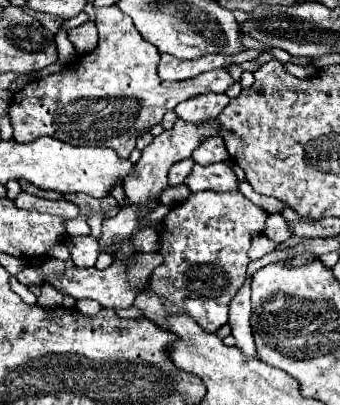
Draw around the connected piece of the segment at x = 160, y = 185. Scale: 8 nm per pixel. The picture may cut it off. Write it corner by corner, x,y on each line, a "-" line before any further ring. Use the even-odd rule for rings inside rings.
177,120
175,126
171,130
165,130
163,134
155,136
153,142
143,150
141,160
135,164
135,174
127,176
123,182
123,190
127,194
127,204
137,204
141,208
141,216
145,218
145,214
157,206
157,196
161,194
163,188
167,188
167,172
169,168
179,162
185,160
193,154
193,150
207,138
211,136
219,136
221,124
219,120
205,120
203,124
191,124
185,120

